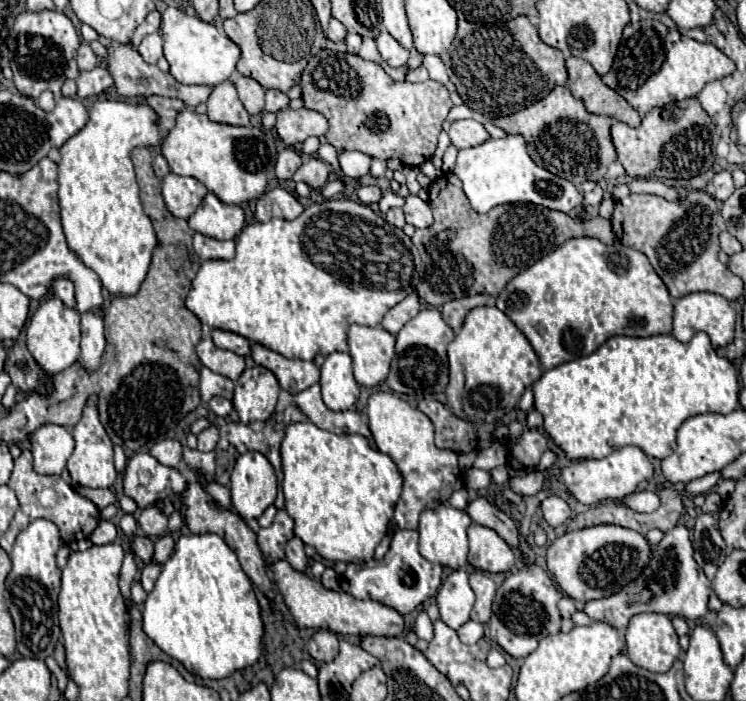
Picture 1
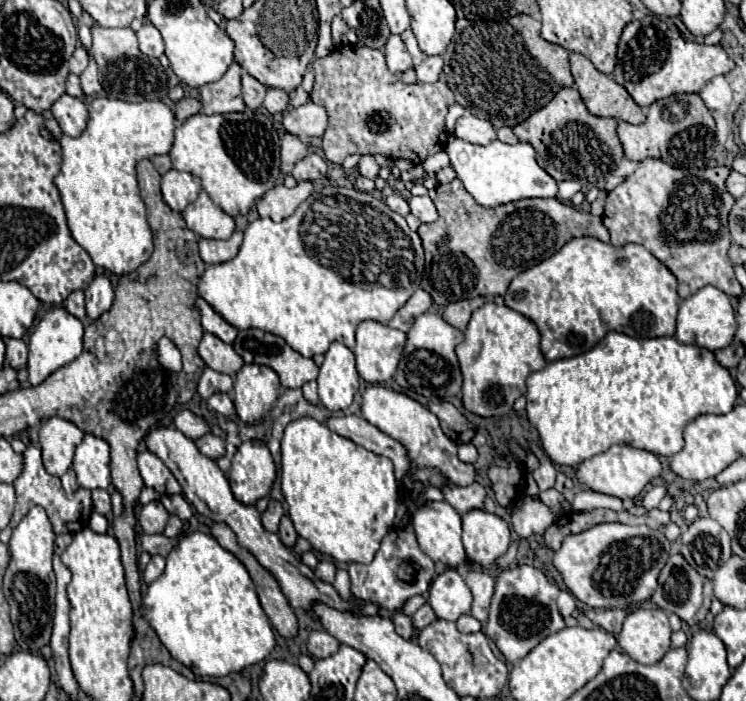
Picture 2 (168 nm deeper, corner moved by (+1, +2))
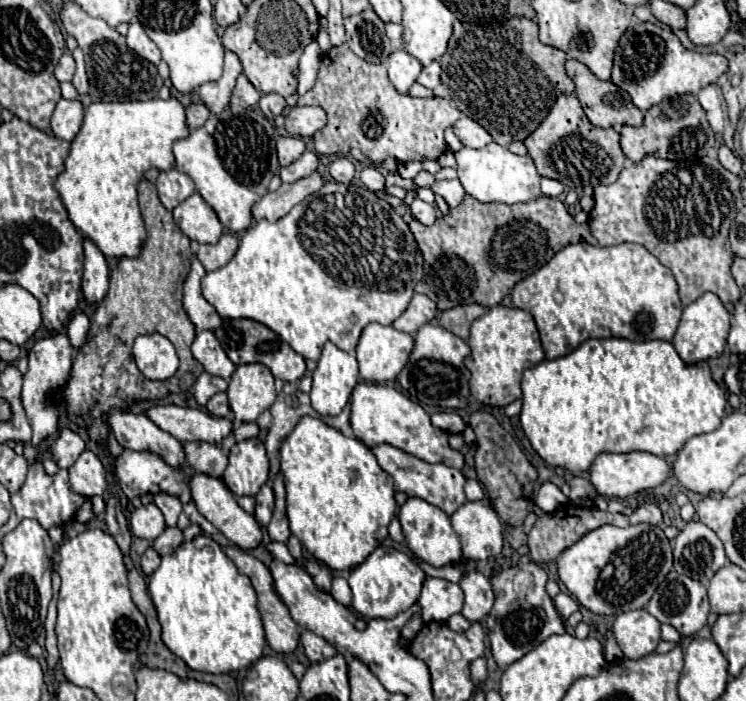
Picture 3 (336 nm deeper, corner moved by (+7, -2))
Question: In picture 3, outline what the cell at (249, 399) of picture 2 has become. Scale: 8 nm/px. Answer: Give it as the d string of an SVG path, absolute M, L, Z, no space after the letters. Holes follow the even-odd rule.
M260 363L238 365L226 395L236 423L254 423L258 415L266 411L276 399L274 377L268 367Z

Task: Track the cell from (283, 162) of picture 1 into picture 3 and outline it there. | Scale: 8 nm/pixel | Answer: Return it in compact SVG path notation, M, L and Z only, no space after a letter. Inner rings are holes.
M278 137L278 161L282 167L296 161L306 151L304 141L298 137Z

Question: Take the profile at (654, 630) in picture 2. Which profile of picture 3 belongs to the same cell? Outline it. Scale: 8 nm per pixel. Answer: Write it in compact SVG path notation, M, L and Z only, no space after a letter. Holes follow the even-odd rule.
M626 611L614 619L614 637L626 659L642 659L660 643L660 621L648 611Z

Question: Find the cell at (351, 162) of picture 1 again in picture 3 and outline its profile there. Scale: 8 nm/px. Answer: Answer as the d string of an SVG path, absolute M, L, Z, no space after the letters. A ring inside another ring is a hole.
M374 165L364 167L362 173L360 173L360 179L372 191L382 191L384 189L384 177L382 177L382 173Z

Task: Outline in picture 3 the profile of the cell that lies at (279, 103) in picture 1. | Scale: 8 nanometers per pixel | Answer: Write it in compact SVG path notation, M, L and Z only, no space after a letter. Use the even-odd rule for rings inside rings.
M276 93L262 95L262 97L260 97L260 109L262 109L262 113L264 113L270 121L272 121L274 117L278 117L278 115L284 111L284 107L286 107L284 97L280 97L280 95L276 95Z

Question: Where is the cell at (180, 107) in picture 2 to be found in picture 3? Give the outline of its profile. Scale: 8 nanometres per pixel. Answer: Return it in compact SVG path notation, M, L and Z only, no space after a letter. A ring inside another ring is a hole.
M192 103L186 107L186 125L190 129L198 129L206 123L208 115L210 115L210 111L202 103Z

